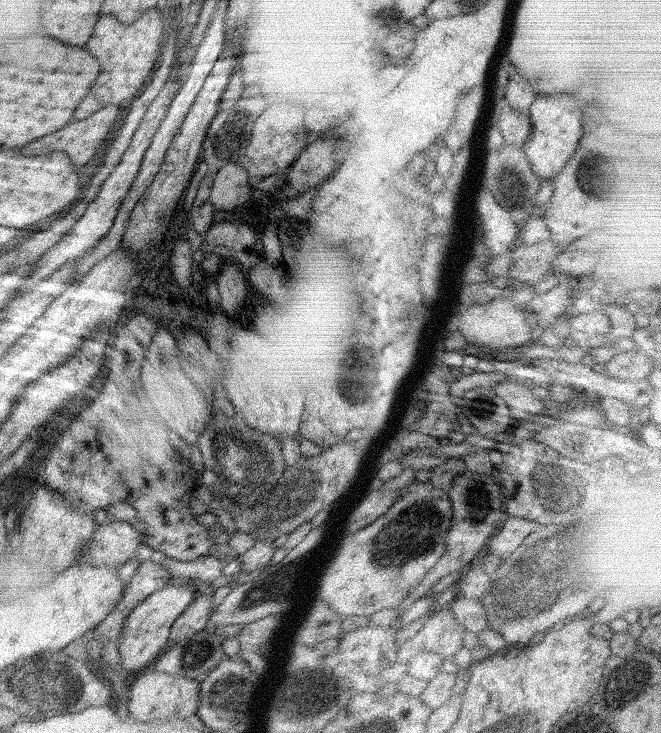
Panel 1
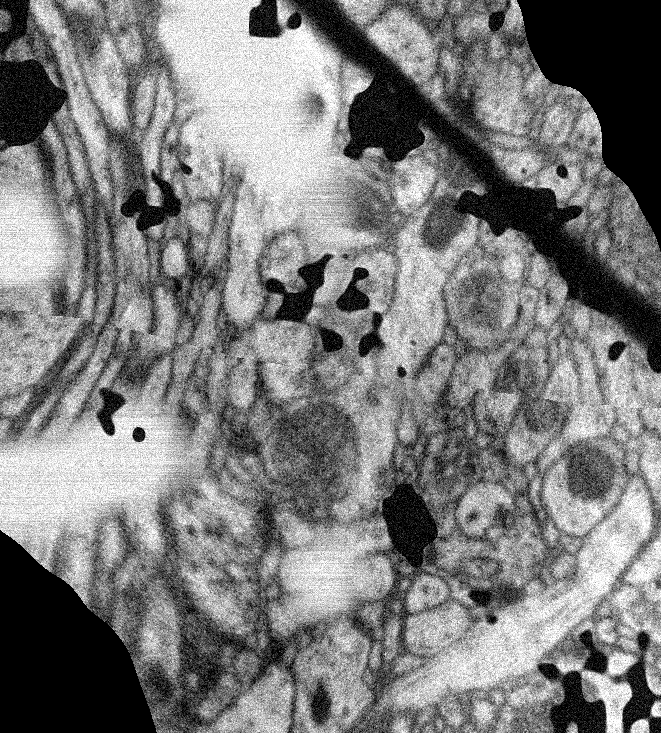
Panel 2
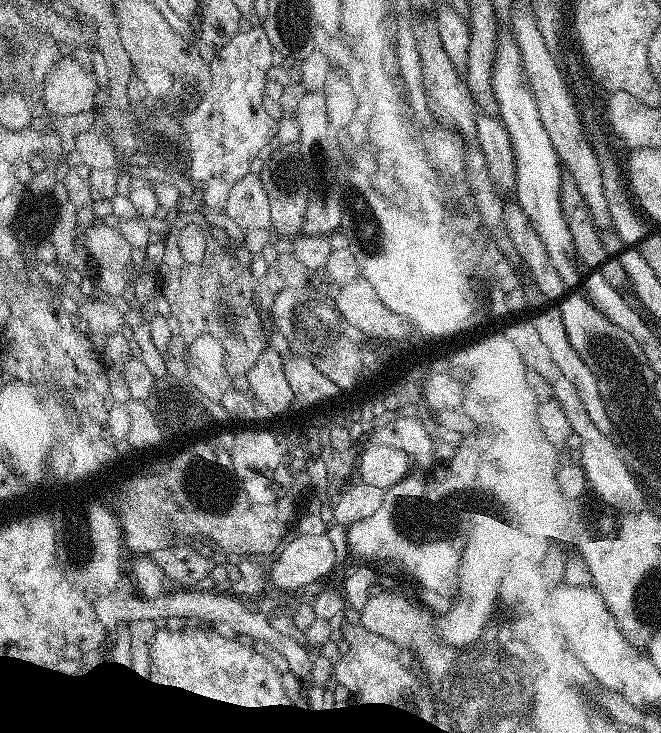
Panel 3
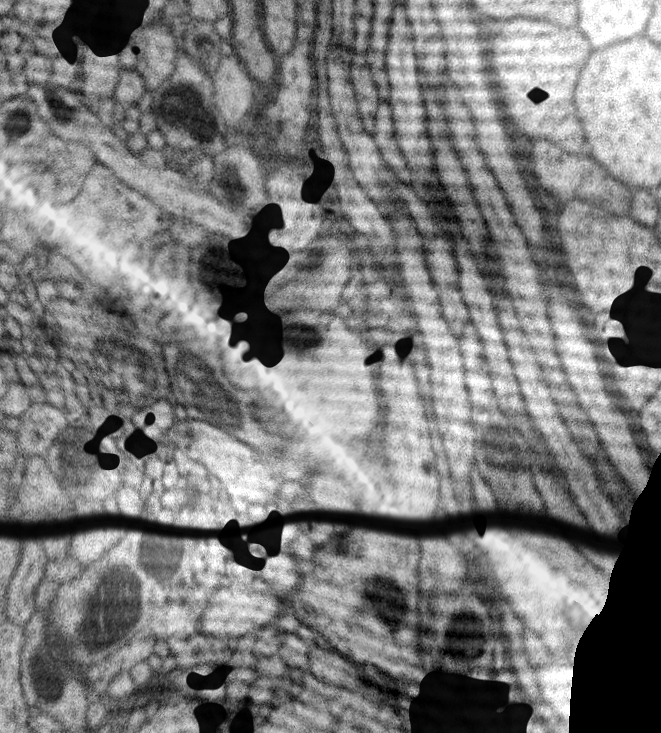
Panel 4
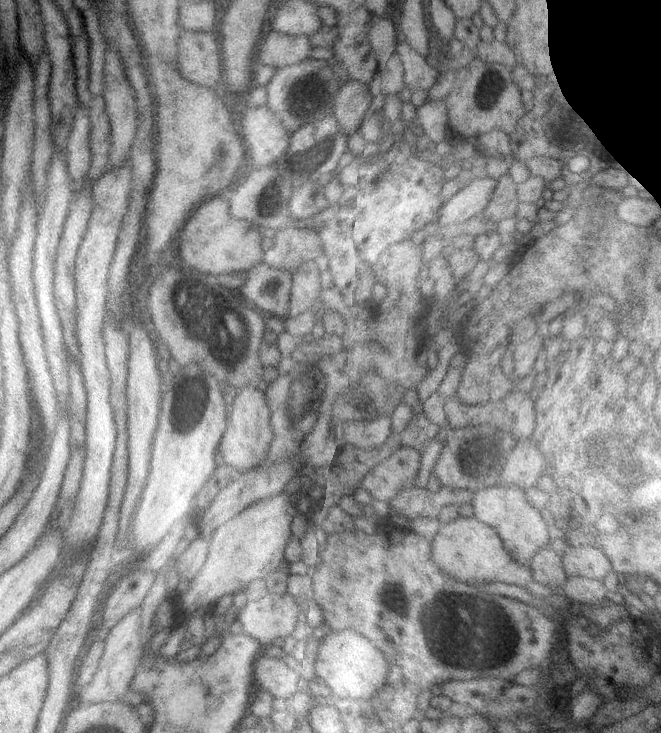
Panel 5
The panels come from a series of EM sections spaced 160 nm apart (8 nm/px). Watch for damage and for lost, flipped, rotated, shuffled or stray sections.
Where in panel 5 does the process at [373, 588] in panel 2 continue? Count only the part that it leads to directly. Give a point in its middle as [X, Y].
[273, 617]

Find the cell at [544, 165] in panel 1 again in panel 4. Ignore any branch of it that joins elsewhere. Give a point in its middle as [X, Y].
[40, 3]

